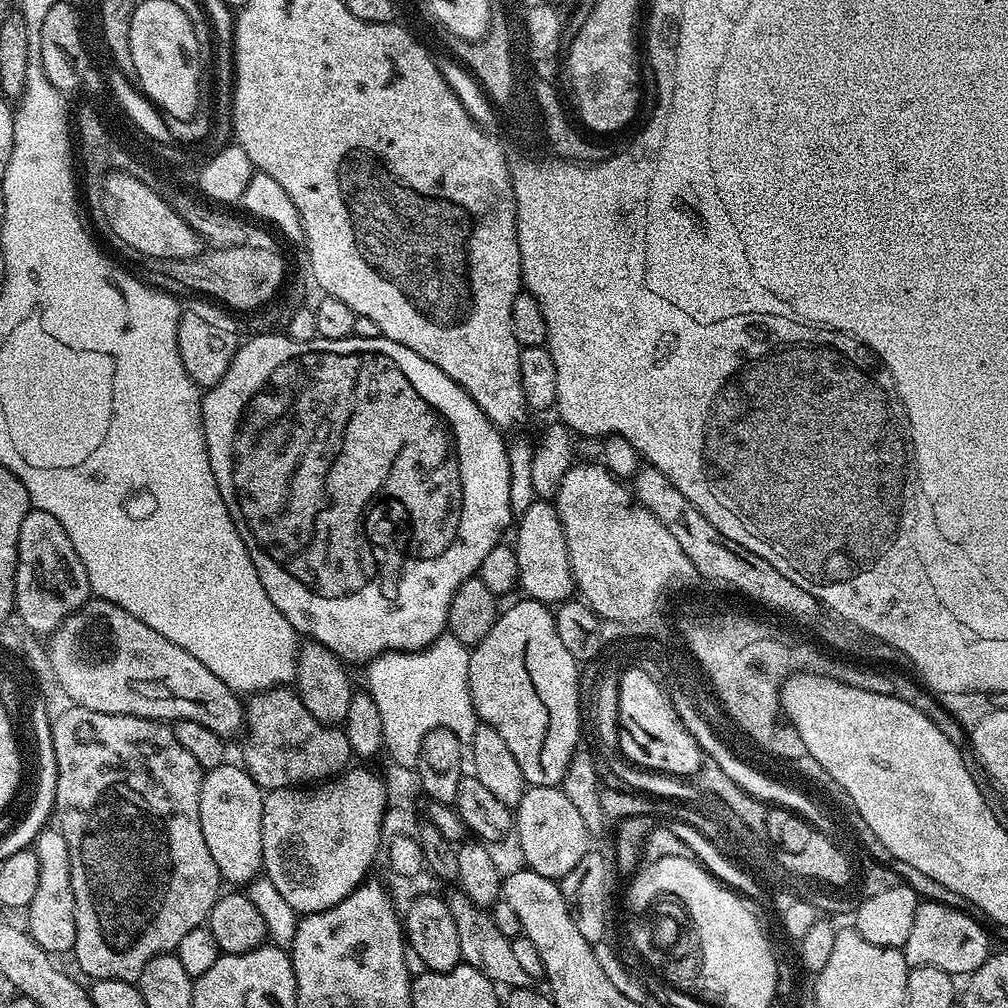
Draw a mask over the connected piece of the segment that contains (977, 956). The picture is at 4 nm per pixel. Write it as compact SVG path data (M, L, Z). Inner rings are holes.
M917 903L914 926L902 949L909 969L934 966L950 973L953 978L964 978L988 961L988 936L983 926L964 912L959 907L943 903Z

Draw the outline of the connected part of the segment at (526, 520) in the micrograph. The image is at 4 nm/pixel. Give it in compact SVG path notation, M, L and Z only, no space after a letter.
M536 498L518 519L515 525L516 540L513 541L515 561L518 562L517 583L529 599L549 606L564 603L575 591L569 552L566 550L565 531L557 516L555 505L544 498Z

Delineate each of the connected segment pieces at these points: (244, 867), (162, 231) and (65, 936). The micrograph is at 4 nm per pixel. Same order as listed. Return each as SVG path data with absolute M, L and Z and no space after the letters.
M225 762L216 768L205 771L200 799L200 817L202 818L202 838L206 838L206 847L220 871L221 881L232 886L247 886L261 875L264 867L262 854L262 806L265 793L256 785L254 778L239 763Z
M112 176L108 179L108 221L107 227L112 227L112 232L128 248L133 248L136 252L141 252L144 256L149 256L152 260L163 262L166 260L185 260L191 256L198 256L202 251L202 238L189 227L184 228L172 212L168 212L162 202L162 196L156 200L160 193L148 192L144 184L135 185L129 176Z
M48 826L35 839L34 851L38 858L38 891L34 893L34 902L30 902L26 909L28 924L26 930L49 954L56 952L72 952L76 941L76 927L74 926L74 890L70 886L70 846L66 846L66 838L60 833L59 827Z

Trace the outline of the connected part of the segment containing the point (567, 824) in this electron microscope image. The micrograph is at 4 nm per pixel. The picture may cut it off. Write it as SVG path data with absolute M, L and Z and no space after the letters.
M529 787L514 808L514 836L520 839L520 852L524 855L523 863L532 871L546 878L559 881L589 852L590 833L586 822L578 815L576 809L566 798L563 787L533 788Z

